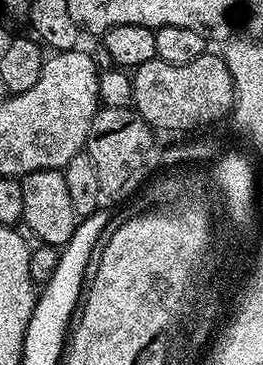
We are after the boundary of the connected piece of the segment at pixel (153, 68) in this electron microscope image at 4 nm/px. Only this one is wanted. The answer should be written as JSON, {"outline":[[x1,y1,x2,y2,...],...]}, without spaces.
{"outline":[[207,53,184,65,174,65,156,58,133,68,132,97,133,110,152,129,159,132,190,131,193,127,206,127,231,114,234,106,234,81,221,54]]}

